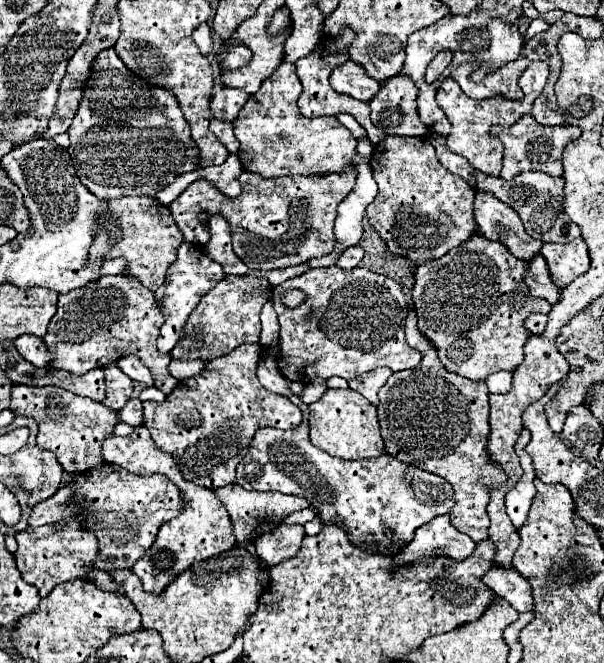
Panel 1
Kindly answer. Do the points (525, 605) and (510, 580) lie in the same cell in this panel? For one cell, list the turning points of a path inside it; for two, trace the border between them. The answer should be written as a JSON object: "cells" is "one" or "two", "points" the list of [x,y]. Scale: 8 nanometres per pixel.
{"cells":"one","points":[[517,592]]}

